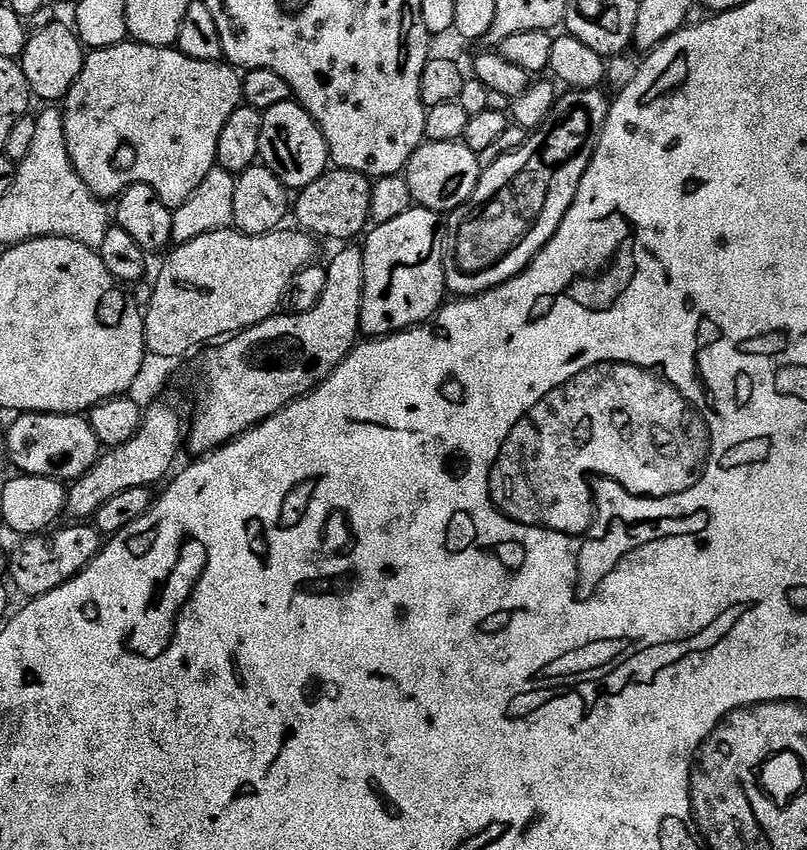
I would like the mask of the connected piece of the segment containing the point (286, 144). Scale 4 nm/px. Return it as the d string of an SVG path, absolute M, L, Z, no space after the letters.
M295 99L278 102L278 106L270 106L263 113L258 160L282 181L285 188L301 190L328 171L330 161L326 138L322 138L322 130L300 103Z

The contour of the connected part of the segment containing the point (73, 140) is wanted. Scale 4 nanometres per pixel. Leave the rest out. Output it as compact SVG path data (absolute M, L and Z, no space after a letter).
M125 42L113 48L97 48L87 53L84 69L69 90L62 104L64 114L64 129L66 130L66 146L70 150L70 158L74 162L74 170L86 182L86 186L95 196L101 198L119 197L130 186L145 184L150 186L166 202L170 209L180 208L206 182L206 174L210 174L212 168L217 167L216 151L218 150L218 138L222 134L222 126L226 126L226 118L234 114L234 110L242 104L242 76L237 69L227 62L215 60L214 62L198 62L194 58L186 58L175 47L155 48L135 42Z

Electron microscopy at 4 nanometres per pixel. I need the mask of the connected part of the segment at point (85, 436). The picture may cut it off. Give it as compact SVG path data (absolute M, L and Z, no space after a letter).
M25 412L17 415L12 425L6 428L8 433L8 459L17 473L25 476L54 478L61 482L71 482L82 478L89 468L95 466L102 455L102 446L92 429L91 419L70 412Z

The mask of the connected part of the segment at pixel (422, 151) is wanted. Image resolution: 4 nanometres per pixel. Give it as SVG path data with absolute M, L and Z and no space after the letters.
M430 140L421 144L418 150L414 150L406 169L406 179L413 201L419 207L431 212L450 214L462 207L474 194L481 171L479 155L463 142Z

